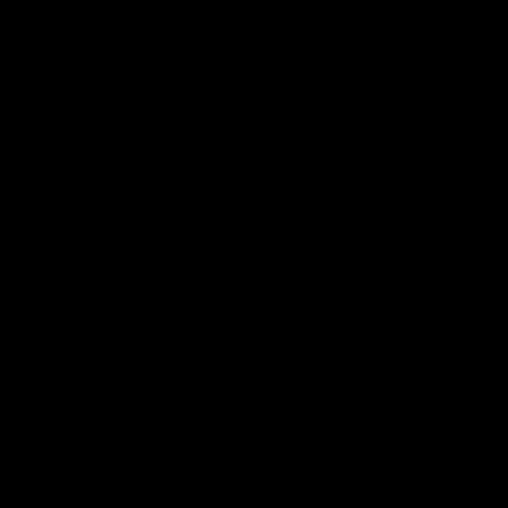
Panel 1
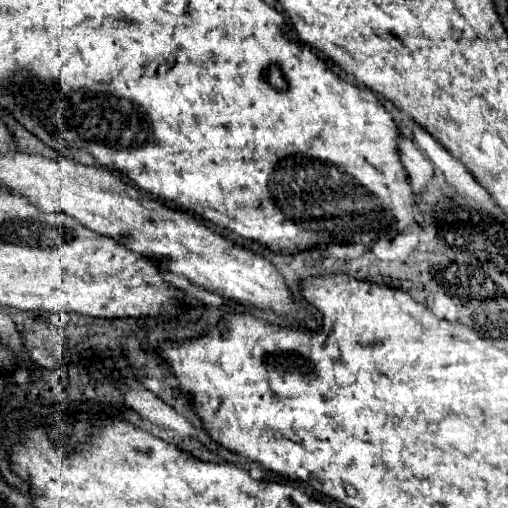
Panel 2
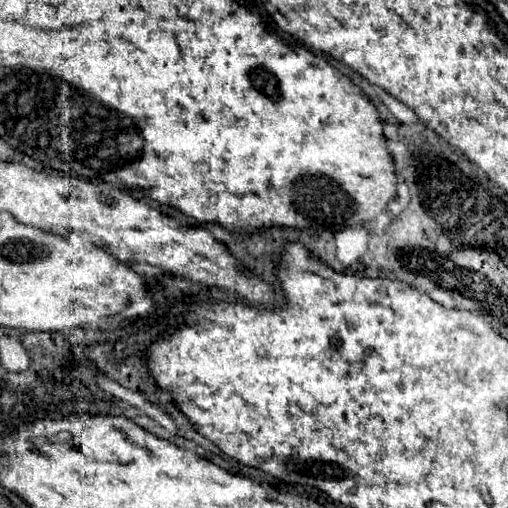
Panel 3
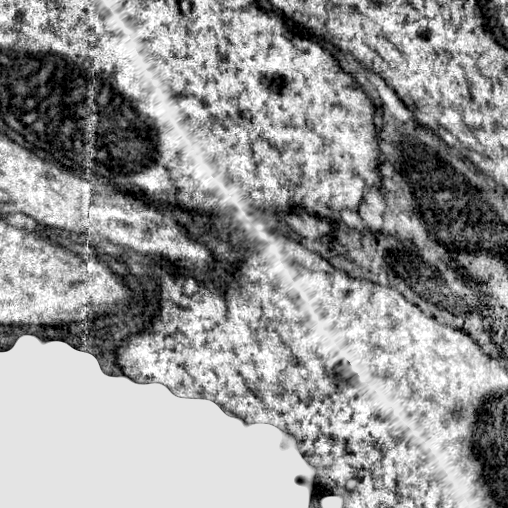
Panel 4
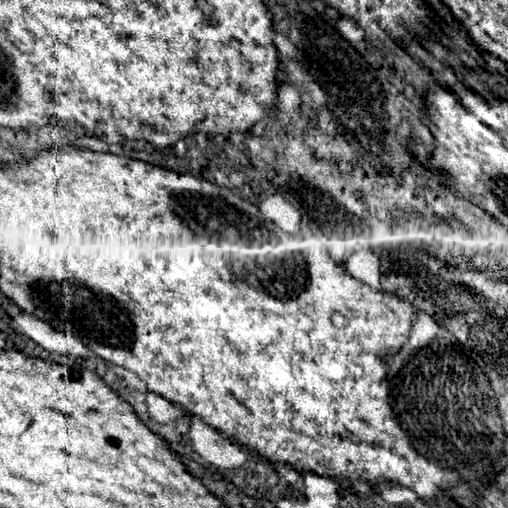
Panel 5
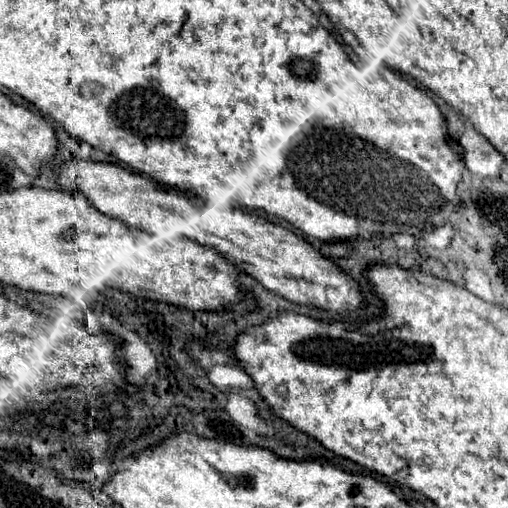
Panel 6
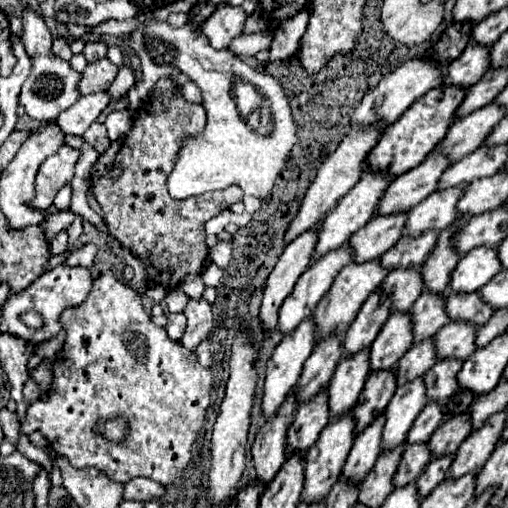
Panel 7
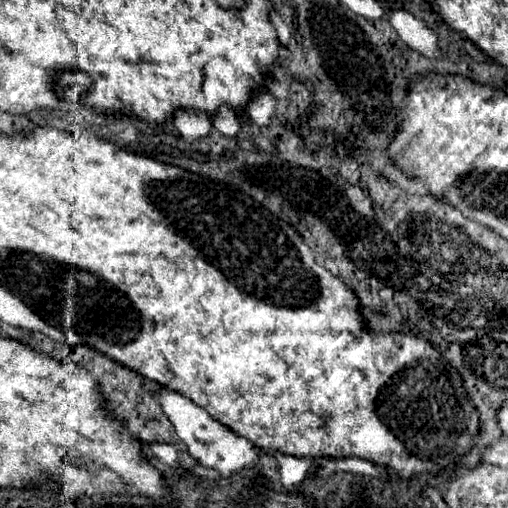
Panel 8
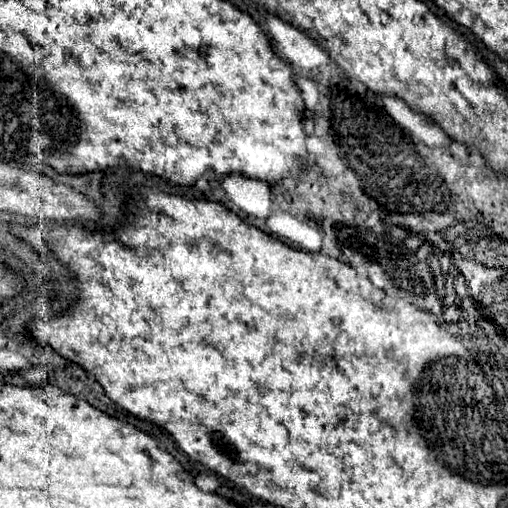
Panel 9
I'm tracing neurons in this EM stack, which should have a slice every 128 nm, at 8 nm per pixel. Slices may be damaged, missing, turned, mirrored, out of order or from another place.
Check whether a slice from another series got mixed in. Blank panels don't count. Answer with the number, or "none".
7

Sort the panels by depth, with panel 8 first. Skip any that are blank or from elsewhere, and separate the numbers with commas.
8, 5, 9, 4, 3, 2, 6

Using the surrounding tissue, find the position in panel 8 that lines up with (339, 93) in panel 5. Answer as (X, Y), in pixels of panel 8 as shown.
(359, 100)

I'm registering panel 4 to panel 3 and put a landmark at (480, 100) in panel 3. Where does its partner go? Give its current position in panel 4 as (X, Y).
(500, 128)

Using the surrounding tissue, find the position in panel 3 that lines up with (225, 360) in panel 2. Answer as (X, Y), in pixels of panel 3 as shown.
(243, 371)

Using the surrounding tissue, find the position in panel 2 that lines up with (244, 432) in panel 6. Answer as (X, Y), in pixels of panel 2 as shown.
(212, 455)

